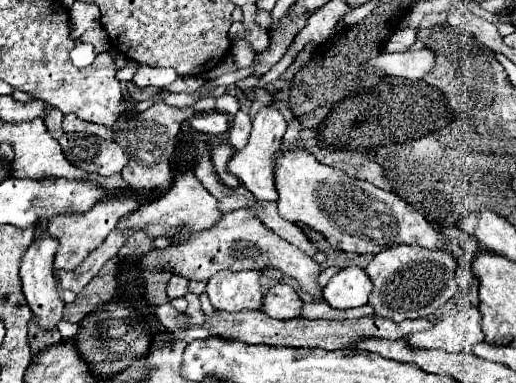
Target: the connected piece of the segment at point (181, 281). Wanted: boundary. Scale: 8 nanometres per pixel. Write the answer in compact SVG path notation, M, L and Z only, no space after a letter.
M171 277L169 279L169 285L167 285L167 297L169 299L175 299L175 297L185 297L189 291L187 291L187 287L189 287L189 281L185 279L185 277Z

